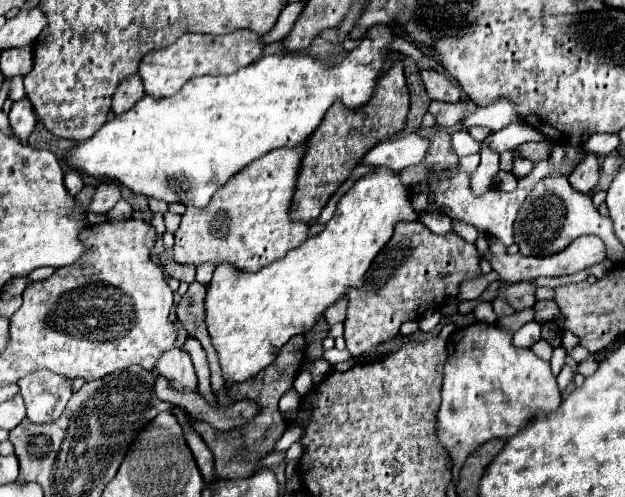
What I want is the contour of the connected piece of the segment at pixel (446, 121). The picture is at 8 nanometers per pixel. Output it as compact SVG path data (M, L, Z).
M460 99L456 103L444 103L444 101L432 101L430 103L430 113L436 117L436 123L440 127L454 127L458 121L464 119L466 115L466 101Z

